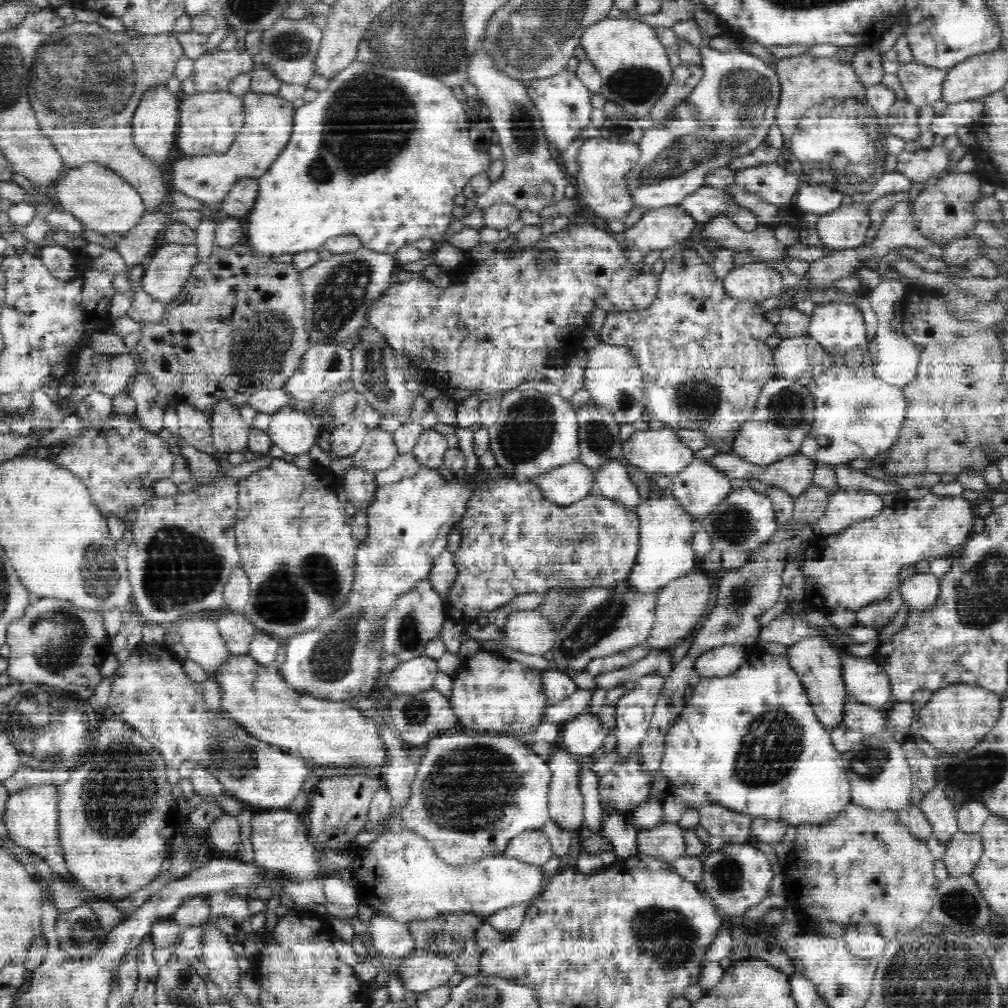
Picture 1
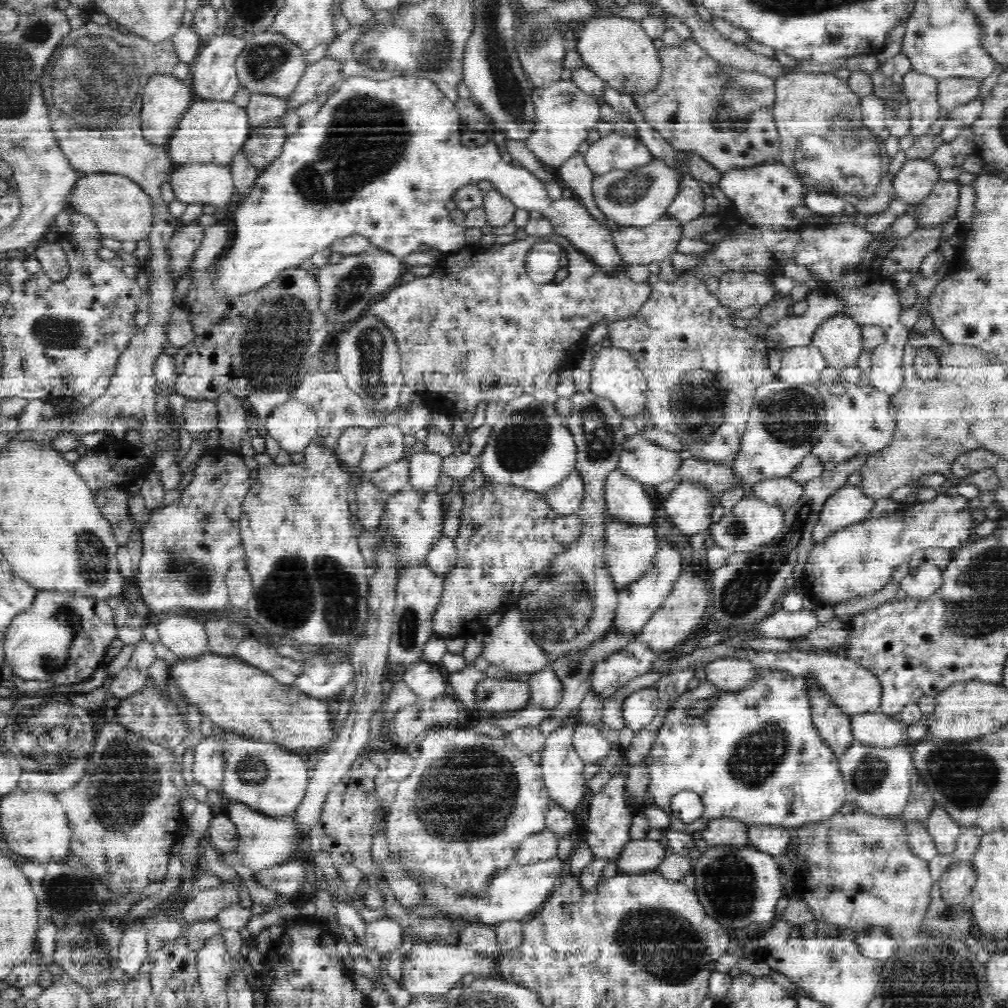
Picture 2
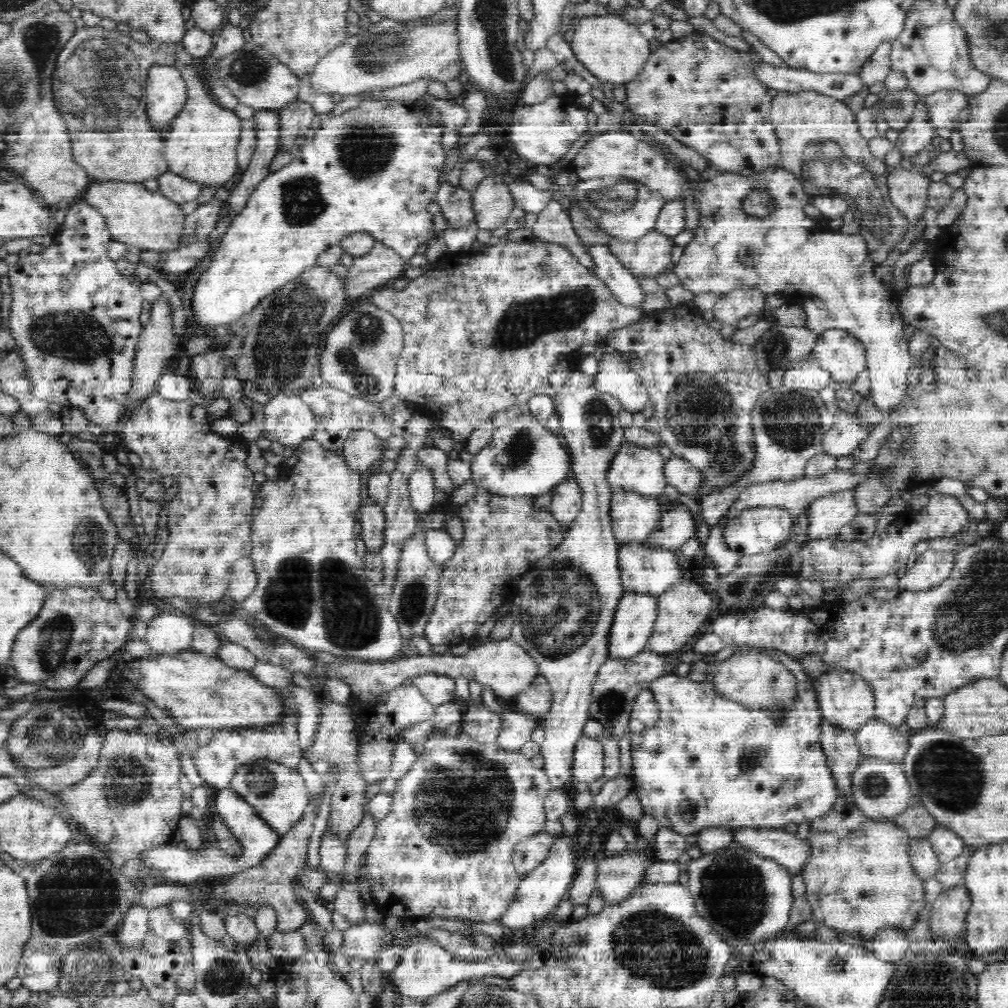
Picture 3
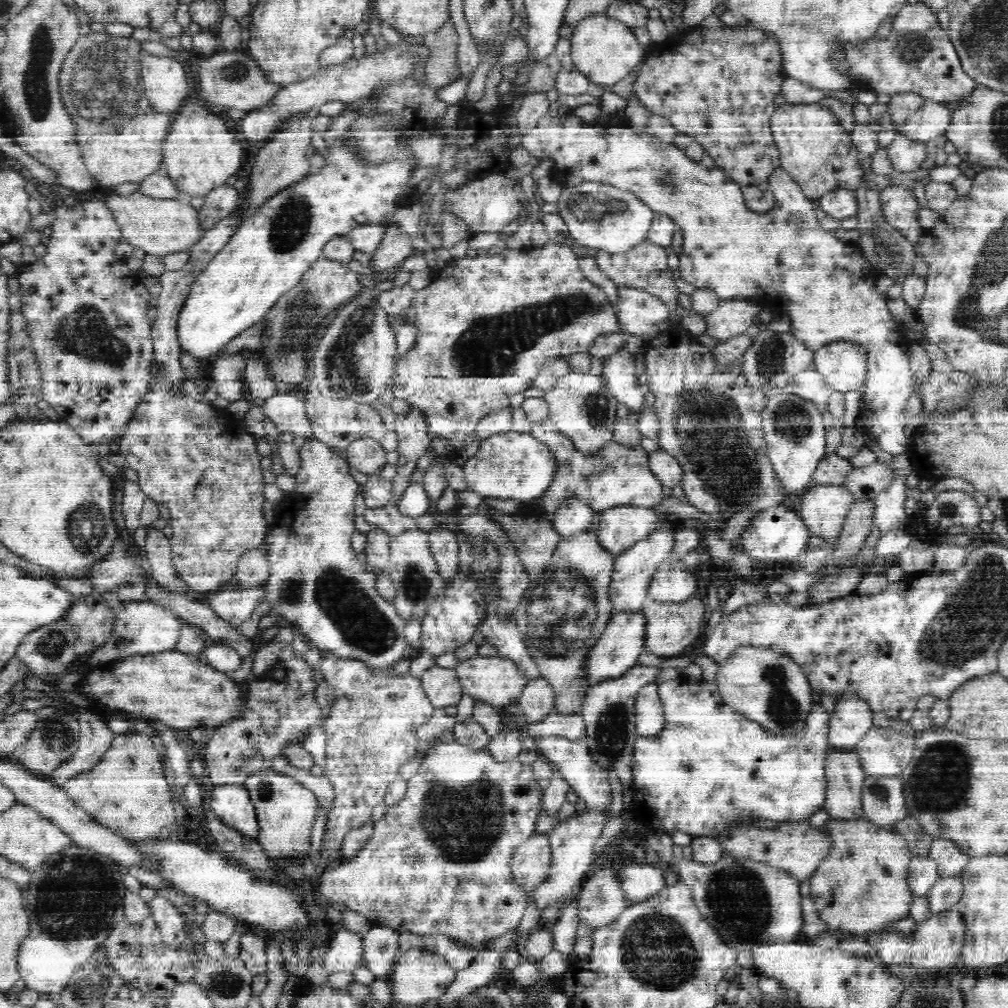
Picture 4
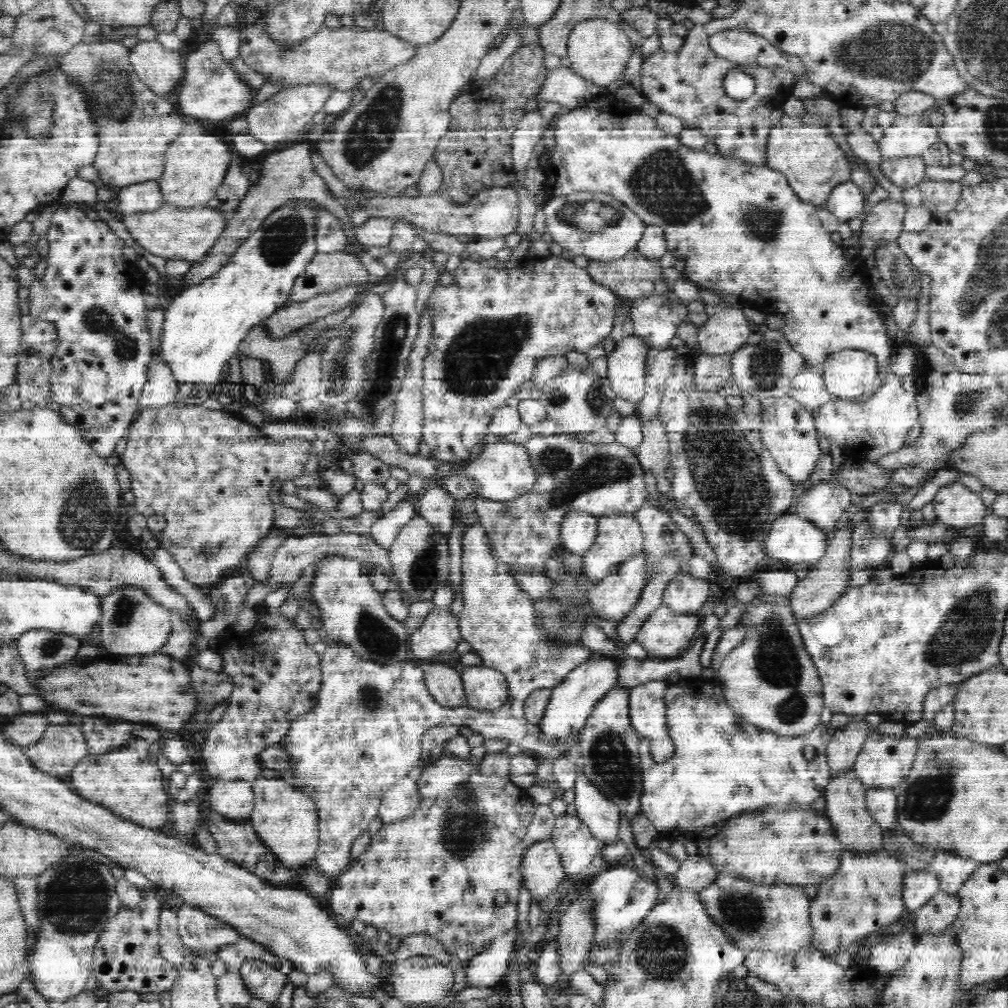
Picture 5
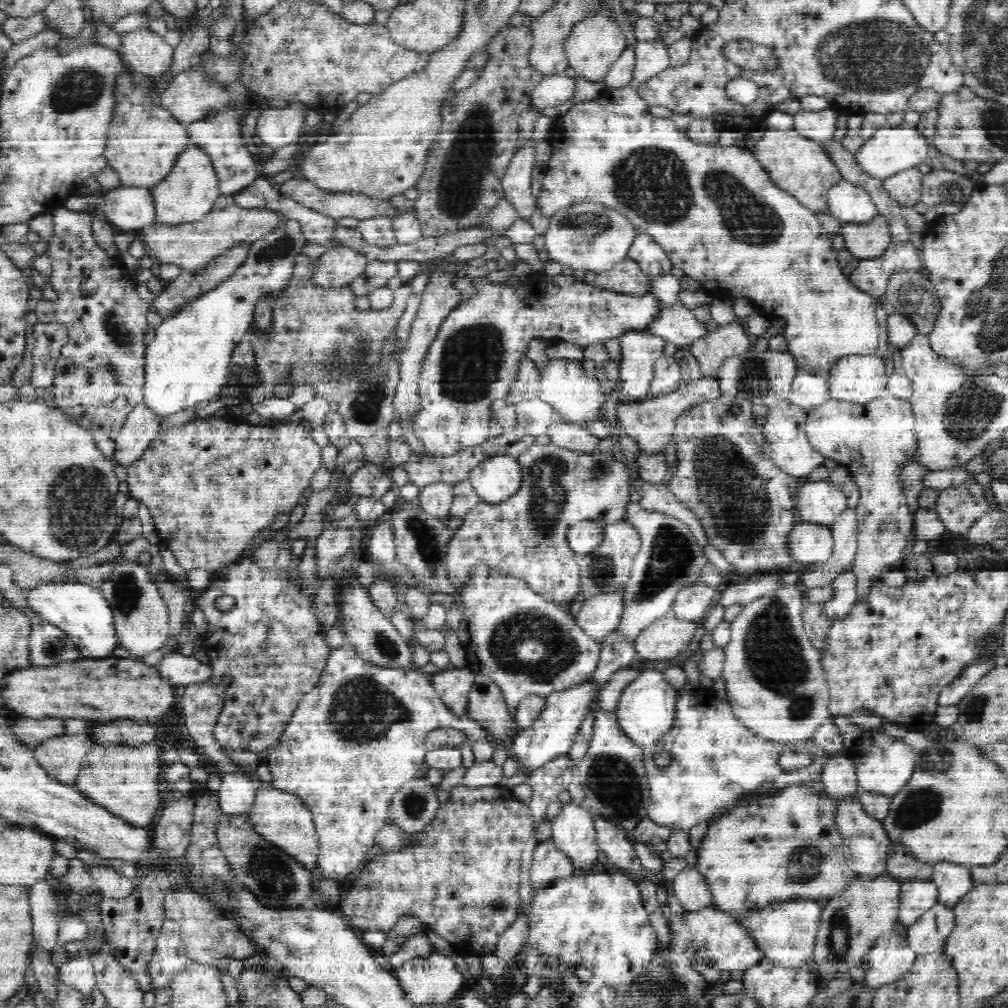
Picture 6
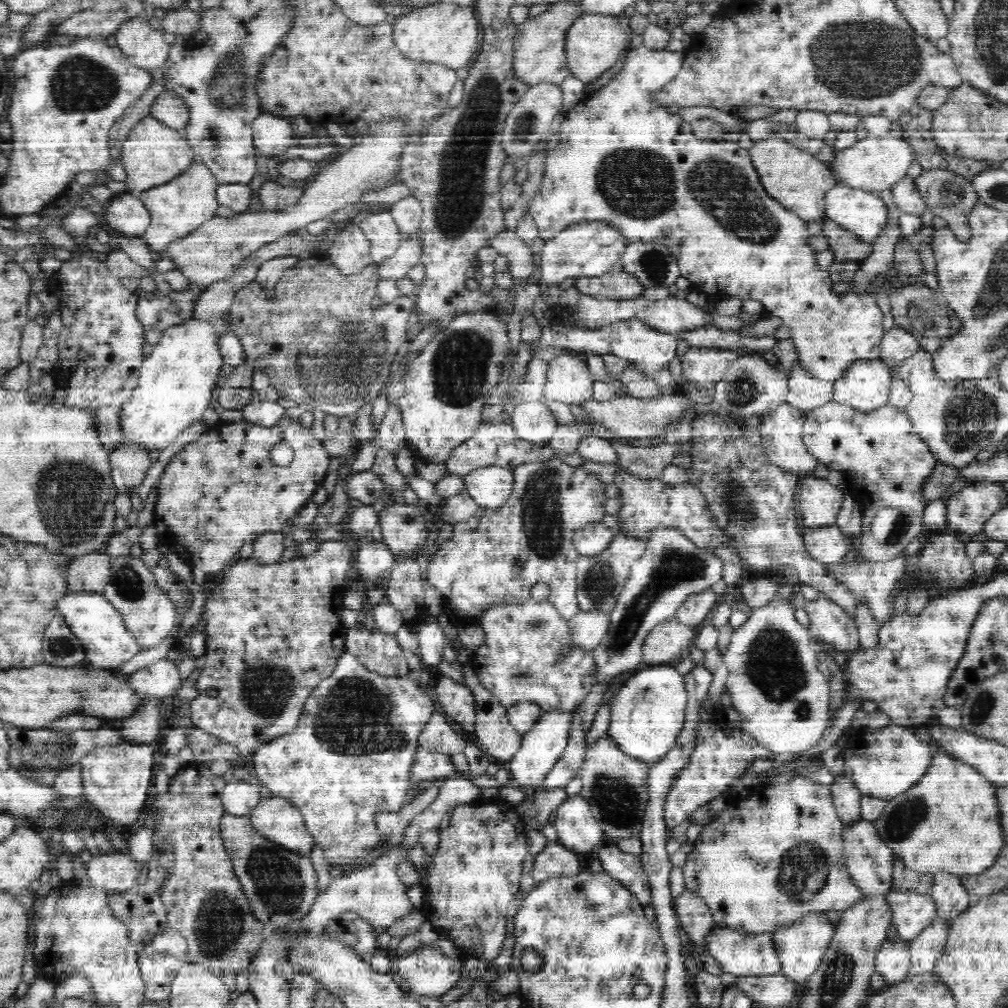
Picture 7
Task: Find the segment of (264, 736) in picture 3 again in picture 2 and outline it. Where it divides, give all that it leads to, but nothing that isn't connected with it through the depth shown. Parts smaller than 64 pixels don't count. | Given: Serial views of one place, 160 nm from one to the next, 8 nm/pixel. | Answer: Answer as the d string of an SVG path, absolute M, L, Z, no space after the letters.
M204 737L195 747L192 772L194 783L204 786L208 791L223 788L222 749L220 743L212 737Z

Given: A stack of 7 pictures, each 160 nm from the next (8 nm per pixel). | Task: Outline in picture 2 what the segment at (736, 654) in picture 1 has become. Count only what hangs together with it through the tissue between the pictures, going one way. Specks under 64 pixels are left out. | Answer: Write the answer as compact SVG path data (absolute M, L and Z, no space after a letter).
M718 657L703 668L707 680L722 690L742 690L754 676L755 666L741 658Z

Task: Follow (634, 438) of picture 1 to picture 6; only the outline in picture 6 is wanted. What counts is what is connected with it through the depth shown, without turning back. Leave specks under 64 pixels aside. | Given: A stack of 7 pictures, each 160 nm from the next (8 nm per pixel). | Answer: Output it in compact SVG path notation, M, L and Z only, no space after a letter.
M535 444L526 448L520 455L519 461L522 465L522 474L523 474L523 485L520 487L520 490L515 494L508 498L507 501L500 503L490 503L484 502L480 500L476 506L472 507L472 510L468 510L468 512L463 517L463 523L455 530L454 538L451 538L451 544L448 549L448 568L449 575L452 579L452 585L456 587L457 592L463 588L463 585L467 582L467 576L470 572L470 568L474 566L474 564L478 564L478 562L487 562L492 566L500 566L506 574L511 574L512 576L516 576L521 578L521 580L526 581L528 585L534 590L536 593L541 594L546 598L546 600L559 600L561 604L566 604L568 600L572 600L572 596L579 592L579 576L578 576L578 565L577 565L577 556L574 554L570 548L567 541L567 532L568 528L572 526L572 524L576 524L576 522L580 520L592 519L597 521L606 522L618 522L624 520L628 505L630 502L630 492L635 489L633 486L633 478L636 476L635 473L631 471L631 469L626 465L626 461L622 459L622 455L614 452L614 450L610 450L609 452L602 452L602 450L595 449L590 453L572 451L568 448L564 448L562 446L558 446L556 444Z

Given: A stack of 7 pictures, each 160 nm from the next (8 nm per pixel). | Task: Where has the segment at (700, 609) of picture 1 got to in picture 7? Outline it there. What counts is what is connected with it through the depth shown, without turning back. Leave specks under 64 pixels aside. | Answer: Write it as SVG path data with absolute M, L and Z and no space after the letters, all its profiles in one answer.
M675 616L658 623L644 640L641 660L654 665L675 664L695 644L697 628L681 623Z

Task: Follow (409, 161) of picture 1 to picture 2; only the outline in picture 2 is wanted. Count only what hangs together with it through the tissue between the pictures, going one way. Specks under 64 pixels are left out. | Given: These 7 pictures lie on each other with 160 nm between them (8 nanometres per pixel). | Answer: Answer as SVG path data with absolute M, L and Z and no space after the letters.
M352 74L346 76L338 83L337 90L328 95L328 100L322 104L322 108L310 118L304 118L298 124L298 128L294 134L286 139L280 156L268 165L263 173L257 178L256 188L252 190L249 197L242 200L238 210L233 214L235 229L235 241L232 247L223 254L223 263L217 276L215 284L219 286L219 290L225 292L248 292L248 290L256 290L260 286L264 286L266 282L274 280L284 268L301 264L303 260L314 254L316 250L328 249L328 246L336 240L336 238L344 238L348 235L361 234L366 237L370 244L376 248L389 252L398 258L403 258L410 252L417 251L421 244L427 244L433 255L442 257L447 254L453 254L462 250L465 245L464 234L467 226L455 226L450 217L450 210L446 208L446 204L453 200L453 196L466 184L477 183L480 180L489 180L493 182L494 190L498 191L502 196L509 198L517 208L524 208L527 211L539 210L543 213L544 218L552 224L553 232L558 235L565 236L576 248L583 250L591 256L591 259L597 264L601 264L603 268L616 266L621 260L616 247L613 243L612 231L606 225L598 222L586 207L575 197L562 198L561 203L555 203L548 198L542 183L530 171L524 167L516 167L514 163L506 163L502 160L501 154L496 147L496 143L492 140L484 143L482 146L470 148L462 143L462 122L460 121L460 113L456 109L456 104L452 99L444 94L443 90L431 80L420 78L417 75L396 74L384 80L374 80L366 78L360 74Z

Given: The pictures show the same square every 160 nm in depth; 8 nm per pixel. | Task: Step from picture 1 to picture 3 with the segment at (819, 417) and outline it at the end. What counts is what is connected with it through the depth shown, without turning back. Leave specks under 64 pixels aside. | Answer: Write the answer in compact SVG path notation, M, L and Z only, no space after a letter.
M837 406L837 409L833 414L832 424L822 438L821 446L824 454L828 454L835 459L850 455L858 446L860 446L860 444L864 444L864 442L872 436L872 431L878 424L872 426L864 416L858 416L856 411L857 410L852 410L852 412L849 410L841 410L841 408Z

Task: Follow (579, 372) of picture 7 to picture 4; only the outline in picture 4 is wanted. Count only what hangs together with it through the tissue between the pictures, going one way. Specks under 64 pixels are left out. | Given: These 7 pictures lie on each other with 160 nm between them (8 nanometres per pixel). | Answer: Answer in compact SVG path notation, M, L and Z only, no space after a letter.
M570 372L558 380L556 387L545 392L544 397L549 404L549 419L572 442L579 454L592 458L614 443L614 425L618 420L616 406L619 400L606 389L601 376Z

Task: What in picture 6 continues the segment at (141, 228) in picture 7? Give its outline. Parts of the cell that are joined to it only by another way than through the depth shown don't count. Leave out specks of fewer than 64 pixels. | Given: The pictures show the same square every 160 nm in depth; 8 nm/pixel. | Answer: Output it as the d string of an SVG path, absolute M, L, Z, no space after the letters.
M120 186L97 195L76 192L67 198L65 206L85 212L95 208L101 217L118 228L136 231L153 220L156 212L155 198L148 186Z

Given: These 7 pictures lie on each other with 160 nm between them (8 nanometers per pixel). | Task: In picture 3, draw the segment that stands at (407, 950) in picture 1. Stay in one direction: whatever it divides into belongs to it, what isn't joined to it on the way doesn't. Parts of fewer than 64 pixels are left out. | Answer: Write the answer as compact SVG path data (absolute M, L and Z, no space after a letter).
M364 922L354 925L354 928L343 932L345 944L342 952L347 955L357 955L358 957L372 959L377 952L388 942L389 931L382 922Z

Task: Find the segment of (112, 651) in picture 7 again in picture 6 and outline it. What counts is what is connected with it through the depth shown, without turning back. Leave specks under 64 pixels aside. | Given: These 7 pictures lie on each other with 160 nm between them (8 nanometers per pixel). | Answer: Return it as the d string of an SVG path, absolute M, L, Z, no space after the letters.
M66 581L38 584L24 591L21 601L17 604L10 603L10 605L30 620L38 617L64 631L78 647L82 658L110 657L111 651L119 648L116 642L114 621L112 621L112 611L100 589L80 584L80 582Z

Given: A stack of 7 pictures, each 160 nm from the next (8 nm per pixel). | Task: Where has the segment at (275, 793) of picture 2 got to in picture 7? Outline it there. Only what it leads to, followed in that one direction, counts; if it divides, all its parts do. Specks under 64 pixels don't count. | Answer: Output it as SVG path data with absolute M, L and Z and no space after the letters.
M288 797L261 798L249 816L252 827L262 836L303 858L310 858L315 841L300 808Z

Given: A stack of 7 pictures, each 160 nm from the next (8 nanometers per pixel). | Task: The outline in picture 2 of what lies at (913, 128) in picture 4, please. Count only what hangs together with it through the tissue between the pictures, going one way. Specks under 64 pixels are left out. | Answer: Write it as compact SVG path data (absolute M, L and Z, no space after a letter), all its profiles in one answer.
M950 76L939 79L938 98L943 114L952 108L976 100L982 94L982 81L978 76Z

